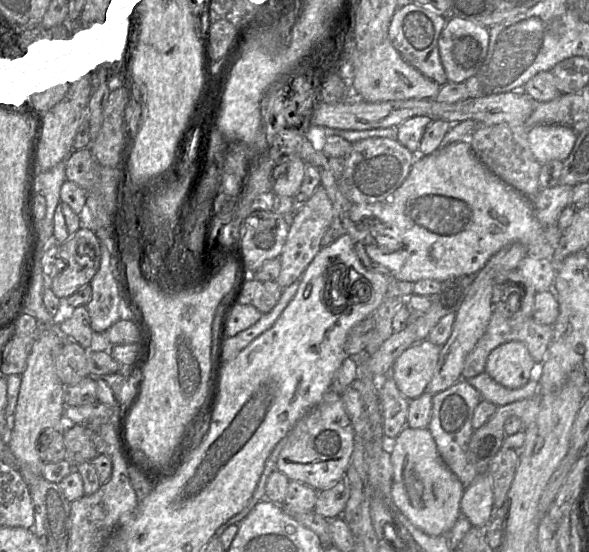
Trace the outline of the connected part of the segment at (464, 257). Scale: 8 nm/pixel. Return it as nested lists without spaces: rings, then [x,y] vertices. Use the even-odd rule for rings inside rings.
[[[464,140],[464,141],[459,141],[459,142],[455,142],[452,143],[448,146],[446,146],[445,148],[439,148],[436,152],[427,155],[427,156],[416,156],[411,169],[406,177],[406,179],[403,181],[403,183],[401,184],[401,186],[399,188],[397,188],[391,195],[389,195],[385,200],[380,201],[380,202],[376,202],[376,203],[361,203],[361,204],[353,204],[351,209],[350,209],[350,218],[352,221],[354,221],[355,223],[380,223],[383,222],[385,224],[385,227],[375,227],[374,228],[374,240],[377,240],[378,245],[380,245],[380,250],[381,250],[381,246],[388,246],[392,243],[394,243],[394,241],[392,241],[390,237],[391,234],[391,230],[387,227],[387,226],[391,226],[395,232],[398,234],[398,236],[400,237],[400,239],[402,240],[405,250],[407,252],[407,257],[405,260],[405,263],[403,264],[403,266],[401,267],[401,269],[394,274],[394,278],[397,281],[408,281],[408,282],[412,282],[415,283],[419,280],[422,279],[433,279],[433,280],[437,280],[439,282],[443,282],[445,280],[448,280],[452,277],[456,277],[456,276],[461,276],[461,275],[476,275],[484,266],[485,264],[488,262],[488,260],[496,253],[498,252],[501,248],[503,248],[504,246],[506,246],[507,244],[513,243],[513,242],[519,242],[521,244],[523,244],[526,248],[527,248],[527,256],[530,257],[534,257],[534,258],[551,258],[551,256],[553,255],[559,240],[562,236],[562,231],[558,228],[558,226],[555,225],[550,225],[550,226],[543,226],[539,220],[536,218],[535,216],[535,211],[534,211],[534,206],[530,206],[529,203],[522,198],[519,194],[517,194],[511,187],[509,187],[503,180],[501,180],[498,176],[496,176],[493,172],[491,172],[480,160],[479,158],[476,156],[476,154],[474,153],[473,149],[471,148],[470,142],[469,140]]]

